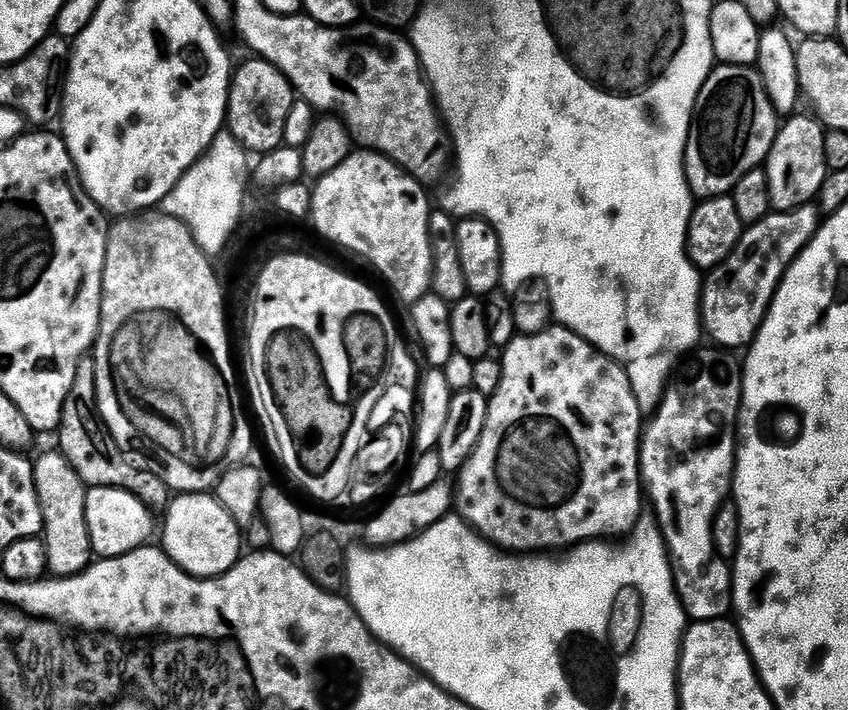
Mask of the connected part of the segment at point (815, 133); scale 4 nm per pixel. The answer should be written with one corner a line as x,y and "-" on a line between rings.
796,114
776,133
771,159
767,161
768,185
772,207
776,212
790,212
804,204
815,201
820,195
824,179
830,175
828,160
824,157
824,135
826,129
819,119
811,115

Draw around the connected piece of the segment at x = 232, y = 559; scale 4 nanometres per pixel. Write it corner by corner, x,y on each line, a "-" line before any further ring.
186,492
177,495
169,503
163,513
164,519
164,541
162,547
168,553
168,557
175,562
184,572
189,572
191,576
201,578
211,578
220,576
223,572
229,572
236,561
242,555
242,528
224,507
216,500
215,495
202,492

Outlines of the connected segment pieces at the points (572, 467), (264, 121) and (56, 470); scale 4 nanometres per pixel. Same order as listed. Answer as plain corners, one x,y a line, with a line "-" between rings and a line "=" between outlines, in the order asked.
549,326
540,333
516,334
499,357
502,382
488,402
485,430
500,438
493,488
510,494
508,508
467,512
467,520
485,540
517,554
567,550
587,540
623,538
642,515
640,441
642,413
622,365
568,328
=
251,58
232,73
232,89
228,91
226,128
238,138
249,153
273,152
284,144
286,118
298,99
292,84
268,60
=
53,450
35,457
34,482
40,495
40,509
44,519
42,539
48,555
47,571
53,577
76,576
93,563
94,553
90,542
90,530
86,526
86,494
88,488
78,478
74,466
70,466
63,452

